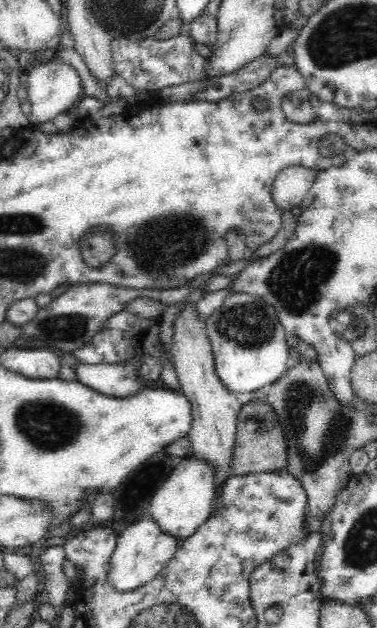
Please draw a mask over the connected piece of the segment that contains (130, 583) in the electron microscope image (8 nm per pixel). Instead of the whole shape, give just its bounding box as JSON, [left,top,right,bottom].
[106,516,181,592]

